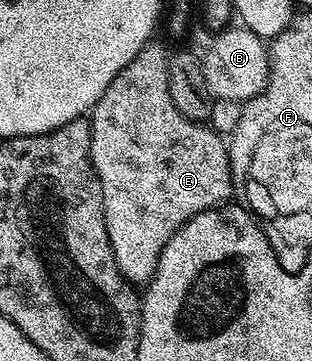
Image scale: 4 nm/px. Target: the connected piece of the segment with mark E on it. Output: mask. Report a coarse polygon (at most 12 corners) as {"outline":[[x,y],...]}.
{"outline":[[150,41],[93,106],[123,277],[234,198],[226,140],[183,117]]}

